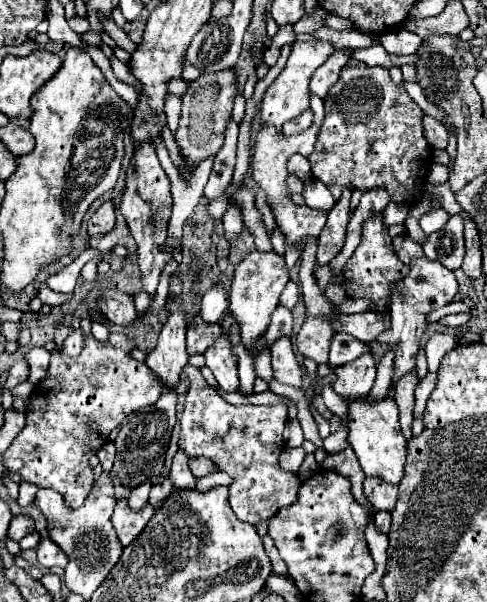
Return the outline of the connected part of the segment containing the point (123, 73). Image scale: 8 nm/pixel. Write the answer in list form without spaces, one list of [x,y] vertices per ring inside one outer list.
[[[115,56],[113,57],[110,59],[110,63],[117,79],[127,83],[127,85],[135,87],[136,90],[141,90],[141,83],[131,75],[128,65],[118,60]]]

